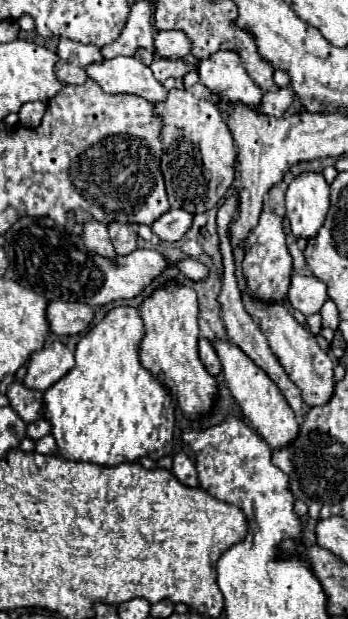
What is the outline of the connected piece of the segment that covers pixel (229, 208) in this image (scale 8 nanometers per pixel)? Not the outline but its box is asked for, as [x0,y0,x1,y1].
[216,195,306,421]

